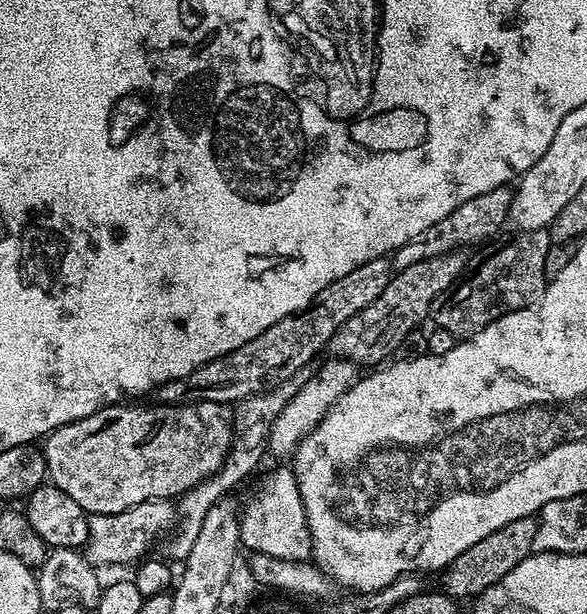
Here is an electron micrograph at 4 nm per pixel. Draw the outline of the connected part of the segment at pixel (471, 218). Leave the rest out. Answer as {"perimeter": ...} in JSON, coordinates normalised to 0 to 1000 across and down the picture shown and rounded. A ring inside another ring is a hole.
{"perimeter":[[[871,303],[850,305],[835,314],[821,314],[821,321],[807,321],[807,327],[794,327],[785,337],[773,340],[773,347],[767,347],[767,353],[753,353],[753,360],[746,360],[746,366],[733,366],[733,373],[726,373],[726,379],[719,379],[710,389],[702,389],[676,406],[666,417],[670,436],[683,441],[698,432],[712,432],[712,425],[761,415],[765,409],[802,404],[802,396],[819,394],[818,397],[823,397],[826,393],[836,391],[847,381],[843,376],[857,366],[859,357],[862,363],[867,355],[874,316]]]}

